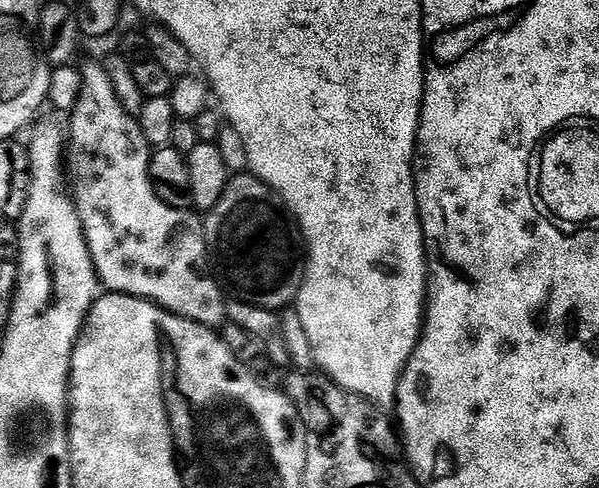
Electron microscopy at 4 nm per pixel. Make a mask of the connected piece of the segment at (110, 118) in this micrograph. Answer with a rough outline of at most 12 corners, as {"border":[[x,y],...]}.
{"border":[[102,62],[78,70],[69,191],[100,284],[222,328],[204,220],[157,197]]}

